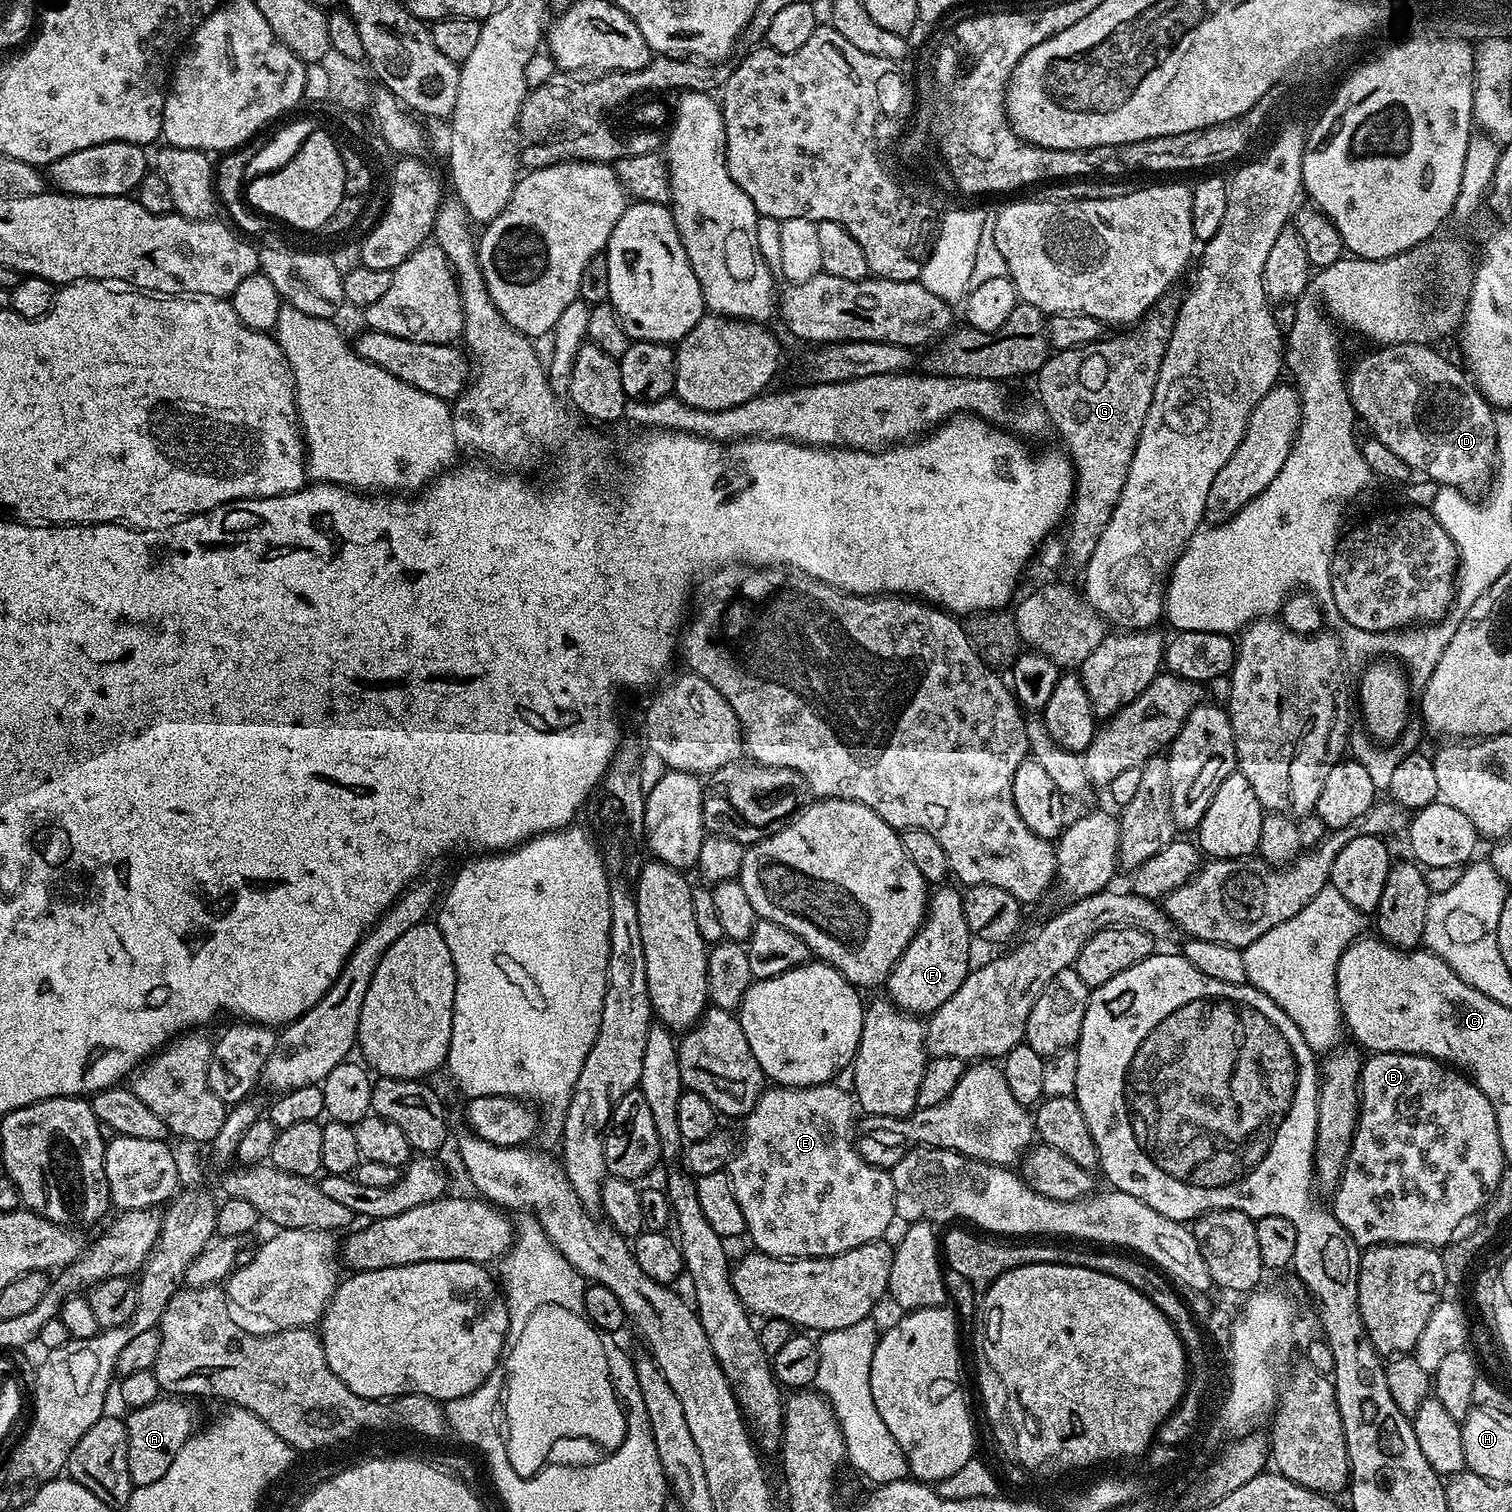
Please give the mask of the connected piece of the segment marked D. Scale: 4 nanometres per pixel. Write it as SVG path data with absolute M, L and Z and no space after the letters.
M1393 344L1391 346L1379 347L1376 351L1364 355L1352 368L1346 376L1346 387L1348 396L1351 398L1352 408L1357 412L1357 417L1372 430L1371 435L1384 446L1389 447L1394 454L1398 455L1406 462L1413 473L1429 476L1432 480L1437 480L1437 485L1447 486L1450 488L1459 488L1461 490L1469 490L1475 484L1487 485L1494 476L1494 465L1496 458L1496 439L1494 438L1494 418L1496 412L1493 405L1489 404L1480 392L1479 387L1475 383L1464 377L1464 372L1456 364L1451 364L1446 357L1440 352L1435 352L1436 348L1427 344Z

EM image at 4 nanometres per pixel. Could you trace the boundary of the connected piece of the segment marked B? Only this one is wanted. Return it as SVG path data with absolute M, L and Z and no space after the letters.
M1374 1052L1360 1070L1360 1119L1330 1211L1361 1249L1373 1244L1425 1244L1439 1249L1485 1207L1505 1169L1494 1106L1475 1082L1432 1056Z

